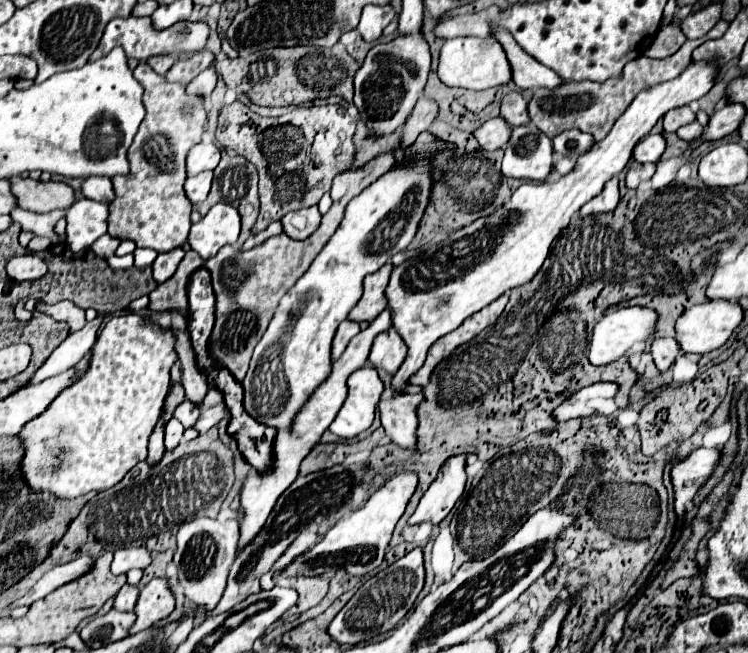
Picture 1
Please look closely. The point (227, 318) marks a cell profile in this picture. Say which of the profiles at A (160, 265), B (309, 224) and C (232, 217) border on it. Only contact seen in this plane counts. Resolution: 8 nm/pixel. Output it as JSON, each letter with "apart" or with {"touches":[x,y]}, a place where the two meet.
{"A":{"touches":[175,270]},"B":{"touches":[308,236]},"C":{"touches":[213,255]}}

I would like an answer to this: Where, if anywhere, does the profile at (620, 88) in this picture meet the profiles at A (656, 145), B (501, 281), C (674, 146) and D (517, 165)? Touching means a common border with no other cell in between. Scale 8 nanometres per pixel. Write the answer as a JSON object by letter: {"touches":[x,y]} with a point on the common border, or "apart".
{"A":"apart","B":{"touches":[637,95]},"C":"apart","D":{"touches":[541,130]}}

